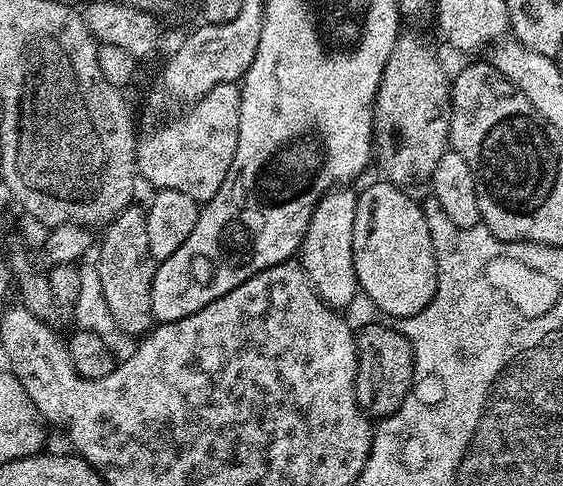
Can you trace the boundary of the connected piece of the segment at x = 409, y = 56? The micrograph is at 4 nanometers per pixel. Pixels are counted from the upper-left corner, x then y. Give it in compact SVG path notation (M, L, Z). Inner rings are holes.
M407 32L398 35L391 58L387 58L387 66L383 66L377 101L373 104L373 119L380 127L382 124L397 135L397 149L381 156L384 179L409 190L412 184L432 181L439 158L443 158L450 147L449 123L453 107L449 101L451 76L445 73L436 50L423 37Z

